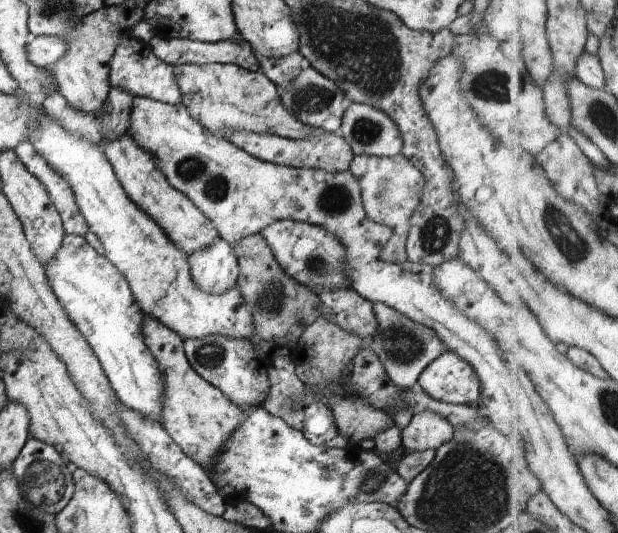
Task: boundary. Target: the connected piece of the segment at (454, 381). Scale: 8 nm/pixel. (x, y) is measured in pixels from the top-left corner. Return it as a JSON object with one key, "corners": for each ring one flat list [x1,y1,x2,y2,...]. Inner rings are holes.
{"corners":[[444,350,419,375,416,387,449,404,476,405,482,389,476,370,456,352]]}

